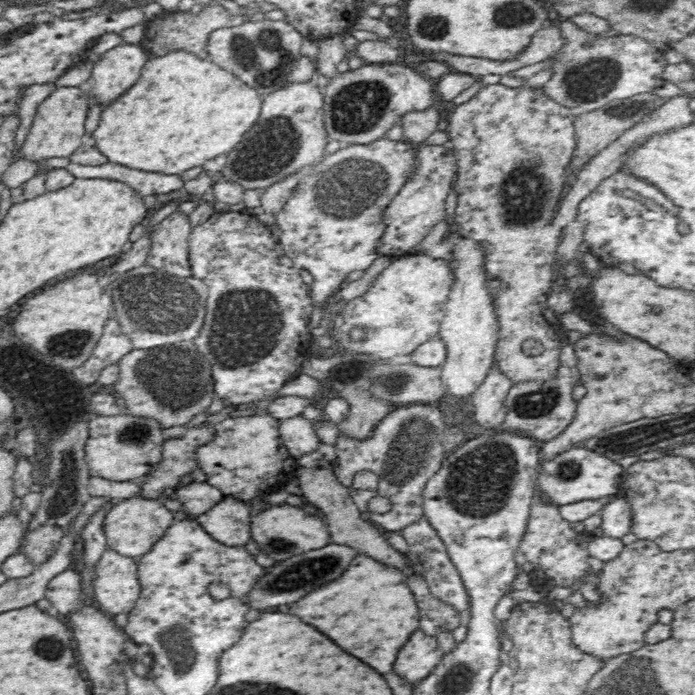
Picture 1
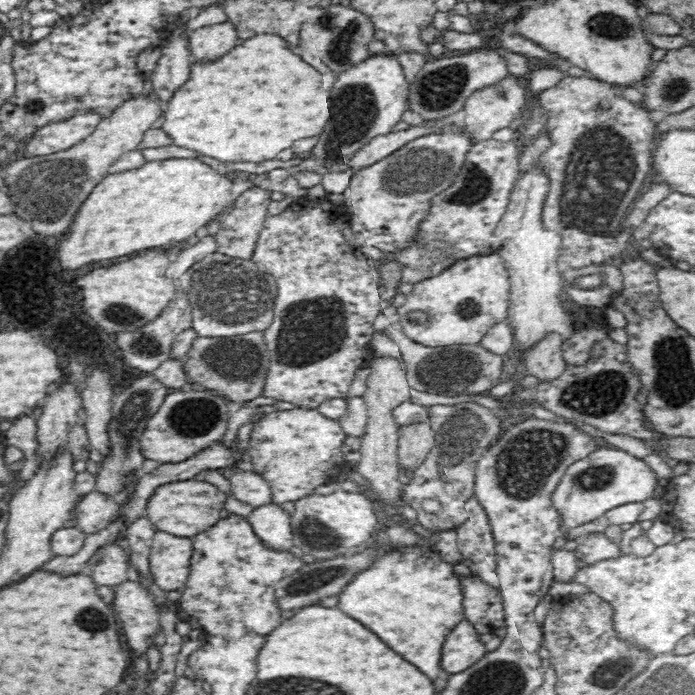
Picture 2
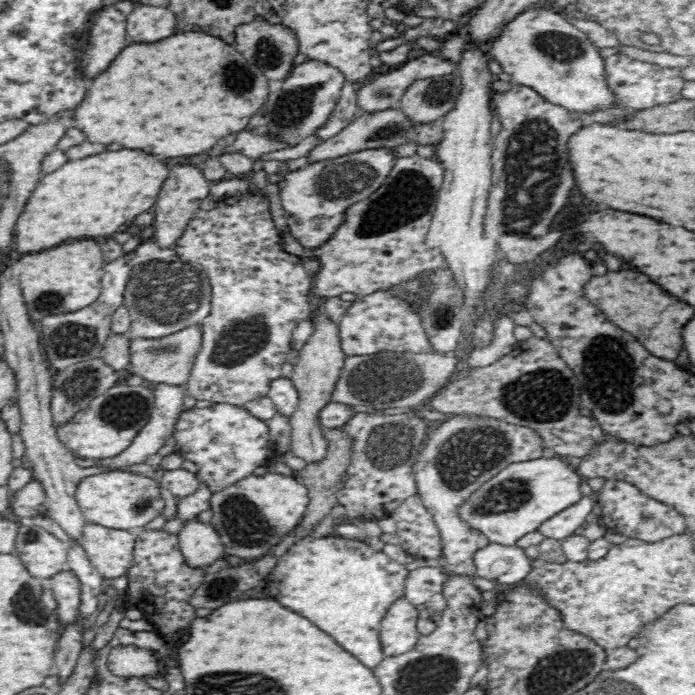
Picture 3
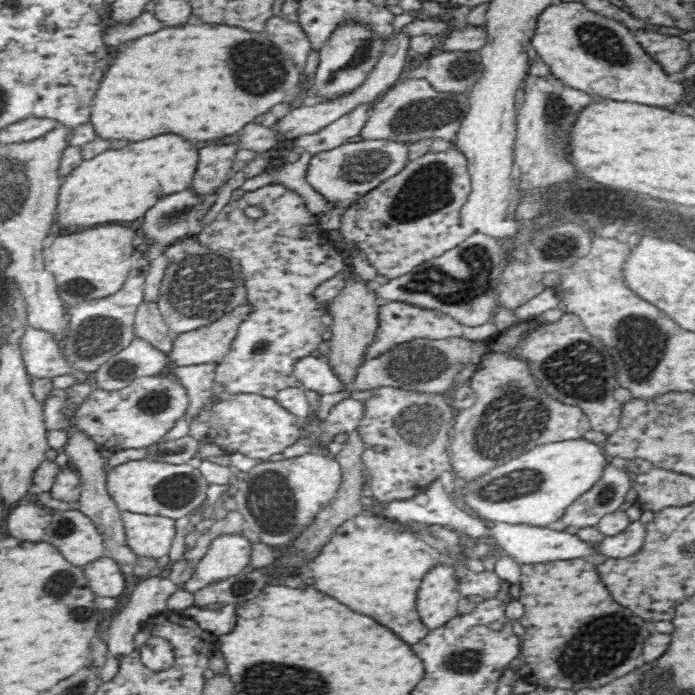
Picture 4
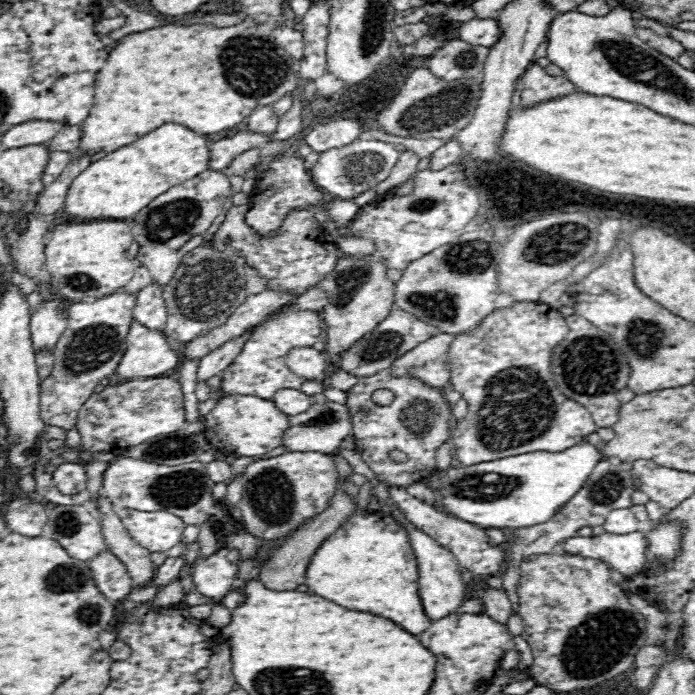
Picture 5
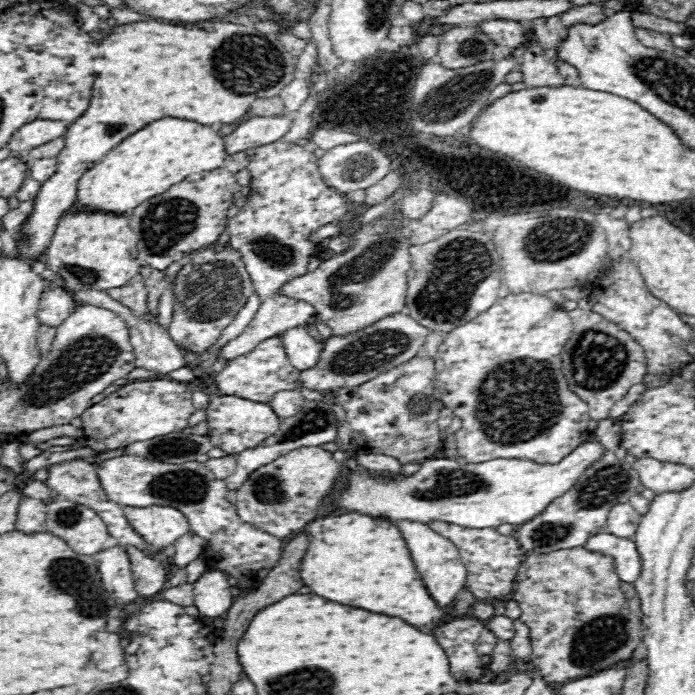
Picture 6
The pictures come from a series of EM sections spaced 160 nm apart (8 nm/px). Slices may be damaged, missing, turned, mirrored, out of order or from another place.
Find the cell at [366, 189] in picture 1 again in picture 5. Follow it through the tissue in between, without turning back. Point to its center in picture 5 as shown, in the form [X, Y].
[362, 166]

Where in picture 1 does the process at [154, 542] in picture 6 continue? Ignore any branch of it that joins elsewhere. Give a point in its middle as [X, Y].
[117, 586]

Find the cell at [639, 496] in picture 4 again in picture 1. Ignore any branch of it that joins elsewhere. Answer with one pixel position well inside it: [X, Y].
[666, 501]

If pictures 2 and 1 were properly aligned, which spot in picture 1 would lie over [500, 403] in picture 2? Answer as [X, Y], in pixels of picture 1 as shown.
[448, 411]

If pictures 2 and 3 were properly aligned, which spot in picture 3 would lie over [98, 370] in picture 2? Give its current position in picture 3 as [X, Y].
[28, 365]

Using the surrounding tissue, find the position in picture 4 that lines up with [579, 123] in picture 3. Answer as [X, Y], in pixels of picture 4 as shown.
[603, 103]

